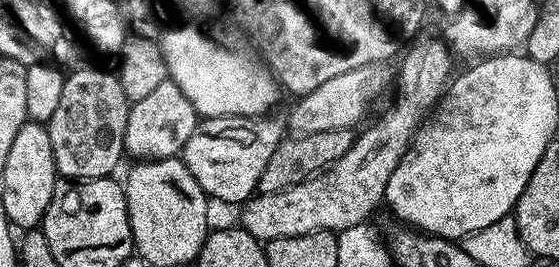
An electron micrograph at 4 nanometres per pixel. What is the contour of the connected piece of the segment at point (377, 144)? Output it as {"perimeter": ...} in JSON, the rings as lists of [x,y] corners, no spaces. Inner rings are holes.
{"perimeter":[[[423,37],[414,40],[408,46],[409,54],[408,49],[404,54],[405,62],[397,77],[398,101],[370,129],[363,130],[361,134],[358,132],[350,149],[329,168],[290,189],[250,197],[240,210],[240,228],[264,243],[319,231],[357,229],[365,225],[364,221],[376,211],[377,204],[382,204],[387,179],[391,179],[413,140],[413,134],[421,128],[451,80],[448,63],[451,54],[445,43]]]}

